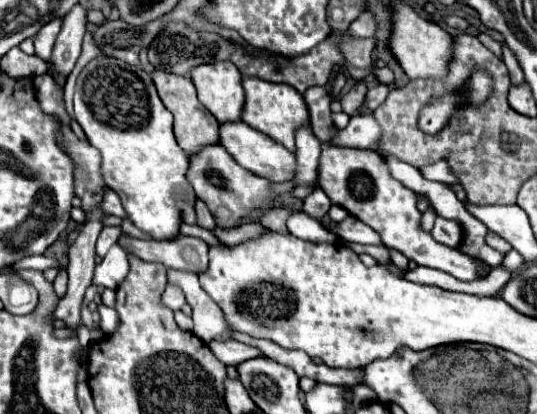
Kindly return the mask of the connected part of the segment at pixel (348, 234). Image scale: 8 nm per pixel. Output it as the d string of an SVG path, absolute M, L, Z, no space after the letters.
M347 217L345 221L341 221L333 233L337 233L343 241L351 241L351 243L363 243L363 245L383 245L381 235L371 229L369 225L365 225L363 221L355 219L355 217Z

